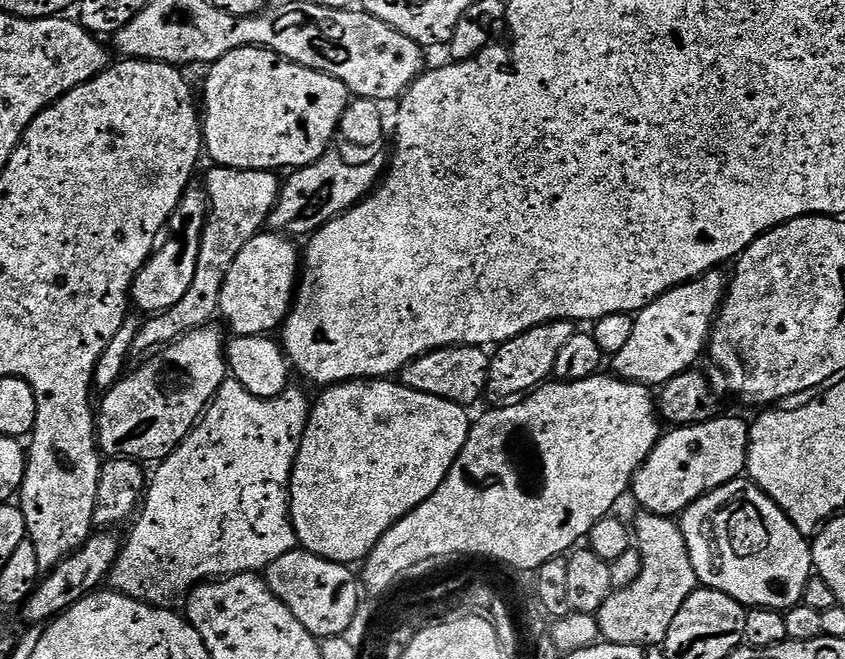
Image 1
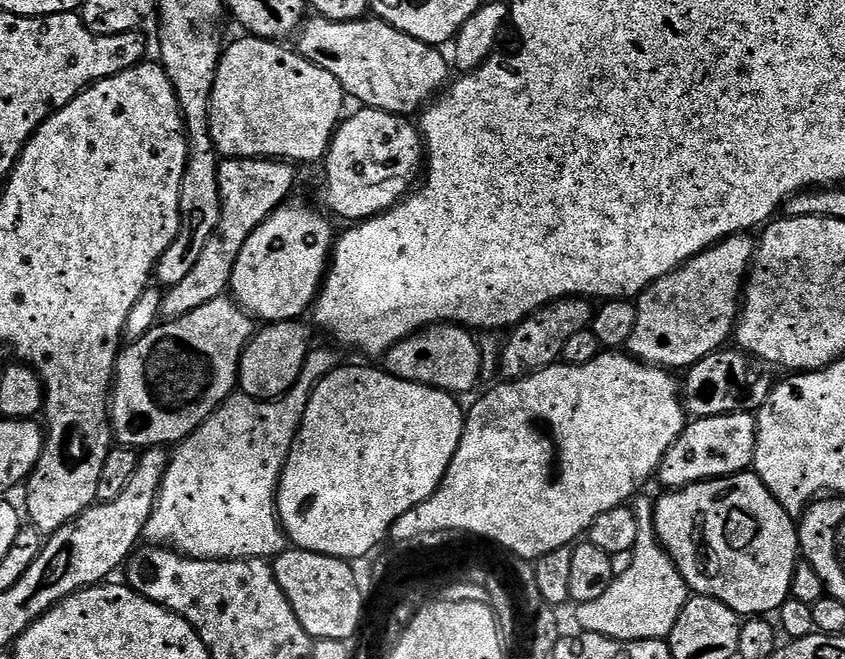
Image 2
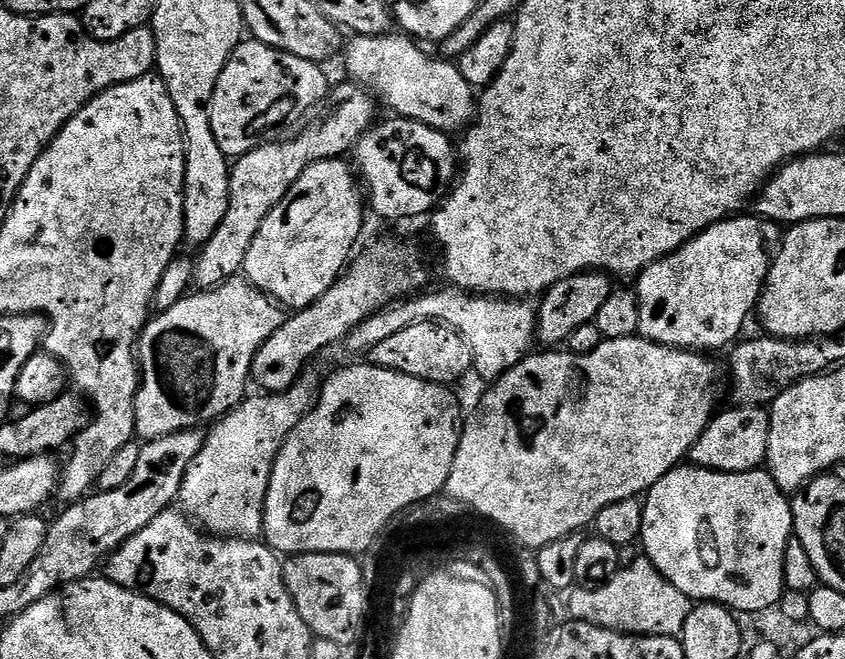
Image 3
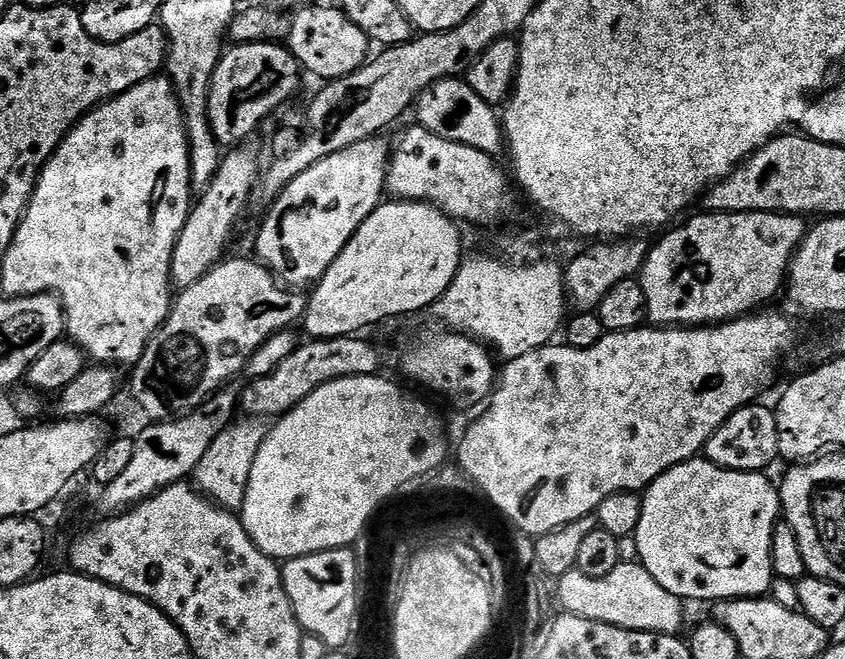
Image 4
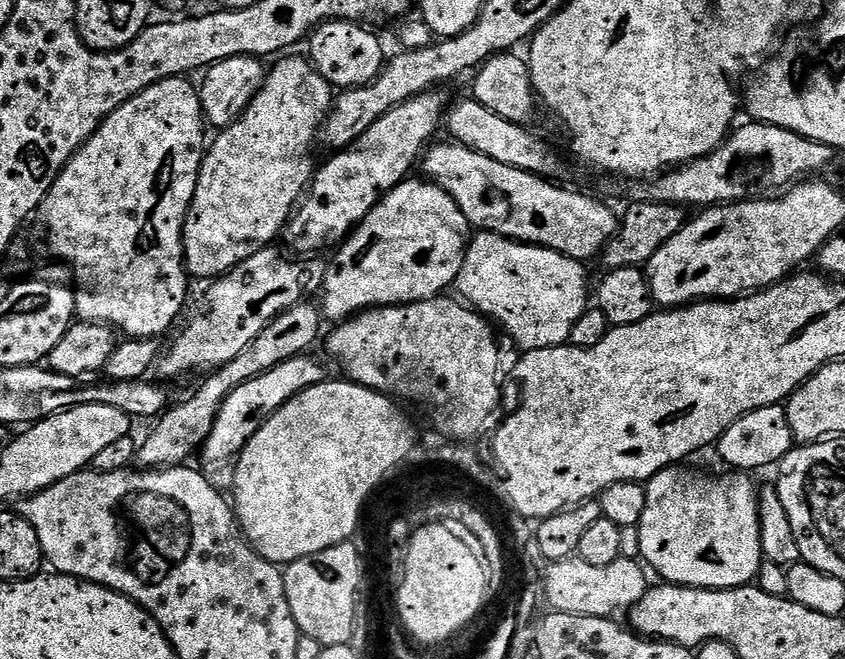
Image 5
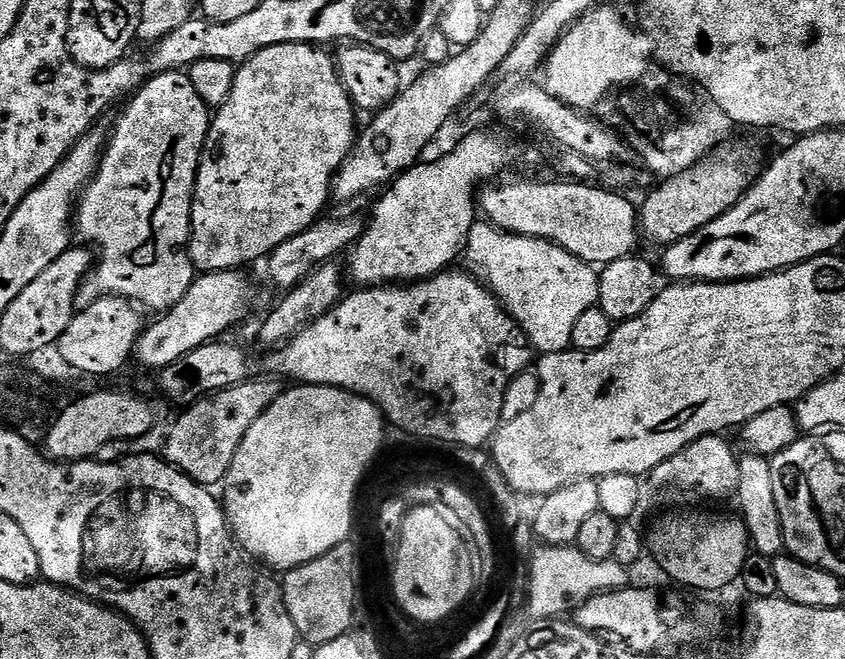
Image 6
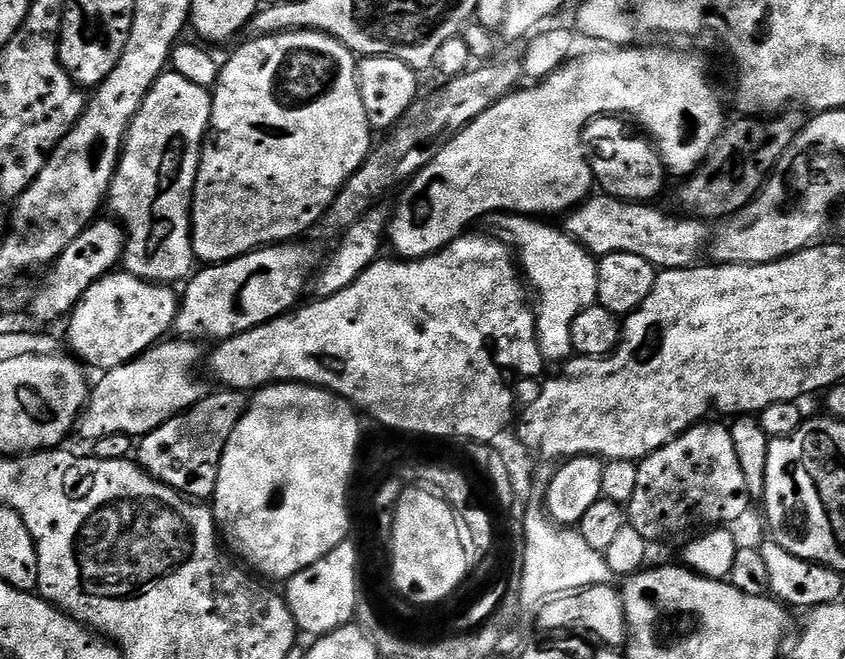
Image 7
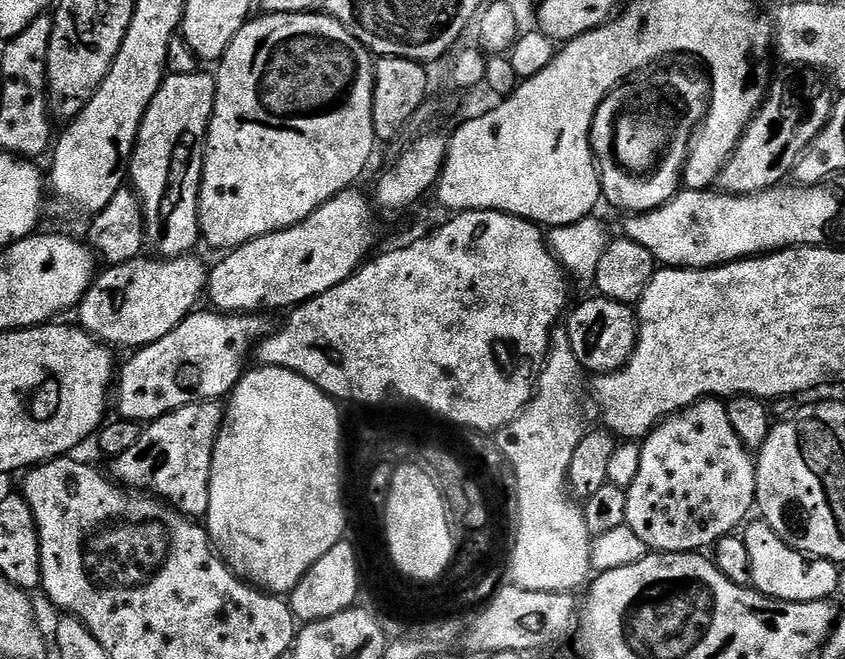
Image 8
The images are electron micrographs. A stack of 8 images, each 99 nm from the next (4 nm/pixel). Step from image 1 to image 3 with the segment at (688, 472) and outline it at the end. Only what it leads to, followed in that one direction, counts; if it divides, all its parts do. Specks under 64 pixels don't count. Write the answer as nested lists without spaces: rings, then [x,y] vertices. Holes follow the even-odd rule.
[[[732,406],[729,409],[713,415],[698,442],[694,442],[690,460],[695,467],[713,468],[715,472],[751,472],[767,461],[769,413],[764,408]]]

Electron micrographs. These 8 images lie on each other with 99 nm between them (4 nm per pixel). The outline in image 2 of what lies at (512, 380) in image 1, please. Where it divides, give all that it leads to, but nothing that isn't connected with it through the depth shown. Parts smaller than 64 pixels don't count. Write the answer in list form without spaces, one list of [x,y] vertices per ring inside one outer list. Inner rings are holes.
[[[567,296],[564,300],[555,300],[536,312],[531,312],[521,324],[515,325],[507,333],[508,342],[504,346],[504,354],[500,358],[500,372],[505,381],[521,380],[531,372],[557,363],[566,350],[566,341],[578,330],[592,327],[593,301],[578,296]]]

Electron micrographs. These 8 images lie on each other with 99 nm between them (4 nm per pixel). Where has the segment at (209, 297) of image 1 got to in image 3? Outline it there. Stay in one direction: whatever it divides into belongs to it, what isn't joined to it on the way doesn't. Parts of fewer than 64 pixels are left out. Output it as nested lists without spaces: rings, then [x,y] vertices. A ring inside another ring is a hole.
[[[355,82],[343,83],[329,91],[311,119],[291,138],[280,138],[284,140],[276,140],[273,144],[262,142],[244,156],[235,157],[228,173],[230,202],[226,218],[222,218],[222,226],[214,230],[210,242],[199,249],[197,256],[200,257],[194,260],[194,284],[197,289],[217,288],[219,284],[239,277],[246,254],[250,254],[250,246],[254,238],[258,238],[262,222],[266,222],[266,214],[270,214],[270,210],[278,206],[282,198],[286,198],[290,186],[294,186],[294,182],[298,182],[298,178],[302,178],[302,174],[314,166],[314,162],[347,157],[364,131],[372,127],[372,115],[378,108],[372,93]]]

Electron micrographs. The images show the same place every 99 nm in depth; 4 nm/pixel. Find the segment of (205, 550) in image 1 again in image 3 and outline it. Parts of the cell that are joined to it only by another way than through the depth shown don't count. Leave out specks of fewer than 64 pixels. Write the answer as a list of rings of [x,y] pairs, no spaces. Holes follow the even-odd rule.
[[[459,290],[448,291],[452,292],[432,292],[429,296],[417,295],[415,298],[408,298],[403,302],[397,303],[395,306],[380,309],[380,311],[375,312],[370,318],[358,322],[358,326],[354,326],[354,330],[350,330],[350,334],[346,334],[346,338],[340,340],[338,345],[339,351],[342,350],[346,355],[352,356],[348,358],[357,357],[354,355],[358,352],[367,353],[371,351],[371,348],[376,346],[378,342],[390,338],[390,334],[398,334],[398,330],[402,330],[406,326],[414,326],[418,322],[431,320],[437,324],[445,324],[447,328],[452,328],[458,334],[462,334],[466,346],[470,346],[472,372],[475,373],[475,375],[480,375],[482,379],[488,380],[487,382],[499,380],[500,377],[505,376],[519,360],[529,355],[531,348],[528,347],[534,344],[536,340],[536,308],[533,307],[533,305],[528,305],[531,303],[529,303],[527,299],[493,298],[483,294],[469,294]],[[309,374],[279,394],[249,395],[227,416],[221,416],[205,435],[202,450],[190,462],[182,478],[179,507],[203,531],[213,536],[259,537],[264,530],[264,498],[272,462],[284,439],[311,409],[318,396],[318,380]]]

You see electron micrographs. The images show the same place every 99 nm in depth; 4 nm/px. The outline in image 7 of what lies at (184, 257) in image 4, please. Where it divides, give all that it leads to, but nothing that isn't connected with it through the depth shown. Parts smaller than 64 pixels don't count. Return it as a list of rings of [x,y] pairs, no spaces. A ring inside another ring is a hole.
[[[279,32],[273,36],[252,36],[227,61],[223,61],[220,77],[212,92],[212,122],[208,125],[208,135],[204,149],[200,151],[200,169],[196,175],[196,191],[192,197],[192,249],[201,265],[221,264],[255,248],[266,248],[270,244],[295,241],[307,228],[315,229],[324,217],[328,207],[334,202],[336,193],[345,182],[364,165],[364,159],[374,147],[374,130],[366,114],[360,89],[360,70],[356,53],[325,32]]]

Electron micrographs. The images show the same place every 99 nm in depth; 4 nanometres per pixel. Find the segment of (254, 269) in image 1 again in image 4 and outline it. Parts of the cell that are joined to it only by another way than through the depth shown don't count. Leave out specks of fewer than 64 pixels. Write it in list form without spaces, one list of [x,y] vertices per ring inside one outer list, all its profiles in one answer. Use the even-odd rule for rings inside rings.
[[[371,136],[369,140],[354,142],[354,146],[346,146],[346,150],[338,150],[338,154],[330,154],[314,162],[310,170],[302,170],[302,174],[298,174],[294,182],[290,182],[290,186],[286,186],[286,190],[272,201],[267,209],[268,217],[256,236],[255,255],[277,280],[288,286],[315,285],[324,277],[326,270],[330,270],[334,258],[342,254],[358,226],[362,226],[362,222],[366,222],[366,218],[370,218],[372,211],[385,199],[390,144],[380,139],[384,138]]]

